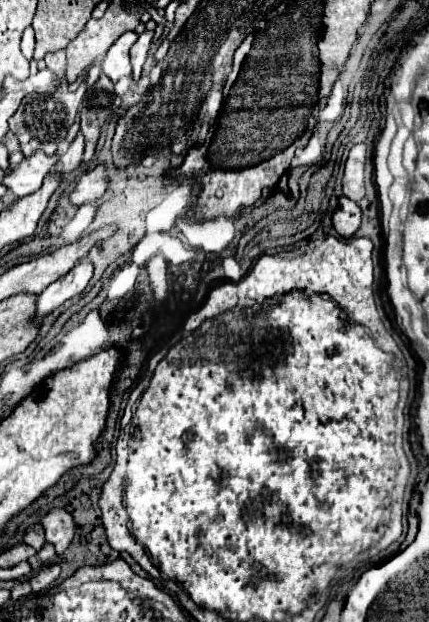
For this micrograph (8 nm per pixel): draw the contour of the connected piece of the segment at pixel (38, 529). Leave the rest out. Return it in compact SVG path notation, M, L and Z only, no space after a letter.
M41 525L31 527L31 529L27 531L27 535L25 535L25 543L31 545L35 551L43 549L43 545L47 543L47 539L45 539L45 529L43 529Z

